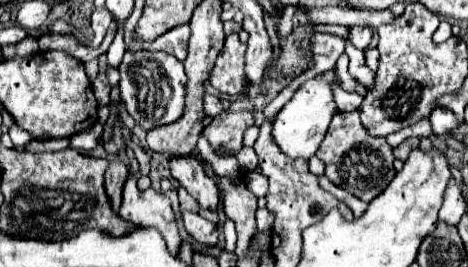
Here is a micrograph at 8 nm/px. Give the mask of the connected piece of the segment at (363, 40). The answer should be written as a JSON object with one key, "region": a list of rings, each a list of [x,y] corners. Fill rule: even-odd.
{"region":[[[354,26],[350,28],[350,42],[360,48],[360,50],[366,50],[370,46],[370,40],[372,40],[372,30],[366,28],[366,26]]]}

